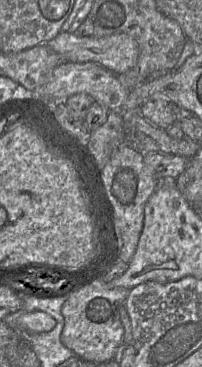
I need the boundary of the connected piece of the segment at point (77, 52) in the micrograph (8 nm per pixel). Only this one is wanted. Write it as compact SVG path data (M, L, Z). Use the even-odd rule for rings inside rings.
M60 32L47 45L65 62L93 62L114 74L124 74L137 65L139 47L127 34L105 37L79 37L75 33Z

